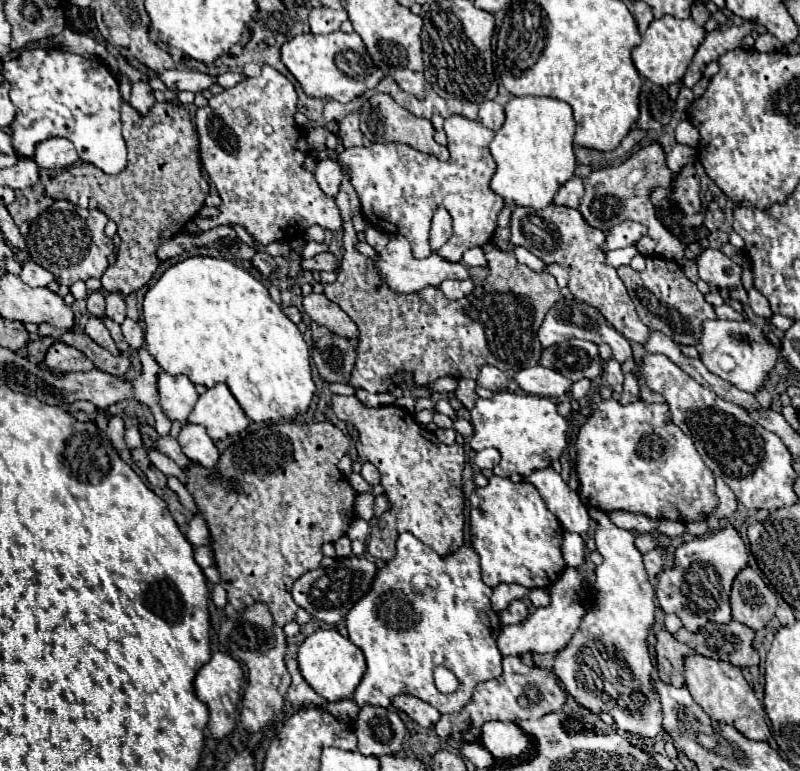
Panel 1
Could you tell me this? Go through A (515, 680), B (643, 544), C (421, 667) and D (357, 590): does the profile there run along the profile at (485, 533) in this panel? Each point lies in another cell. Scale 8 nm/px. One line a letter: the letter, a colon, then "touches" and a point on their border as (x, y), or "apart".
A: apart
B: apart
C: touches (480, 567)
D: apart

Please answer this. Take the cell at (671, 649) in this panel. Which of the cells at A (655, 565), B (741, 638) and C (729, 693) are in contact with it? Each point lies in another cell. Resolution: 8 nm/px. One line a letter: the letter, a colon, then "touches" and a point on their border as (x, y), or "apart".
A: apart
B: touches (685, 643)
C: touches (683, 662)

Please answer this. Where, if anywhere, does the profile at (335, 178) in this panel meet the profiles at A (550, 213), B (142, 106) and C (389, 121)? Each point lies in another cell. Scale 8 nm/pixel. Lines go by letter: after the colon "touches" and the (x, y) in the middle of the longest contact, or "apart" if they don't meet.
A: apart
B: apart
C: apart

